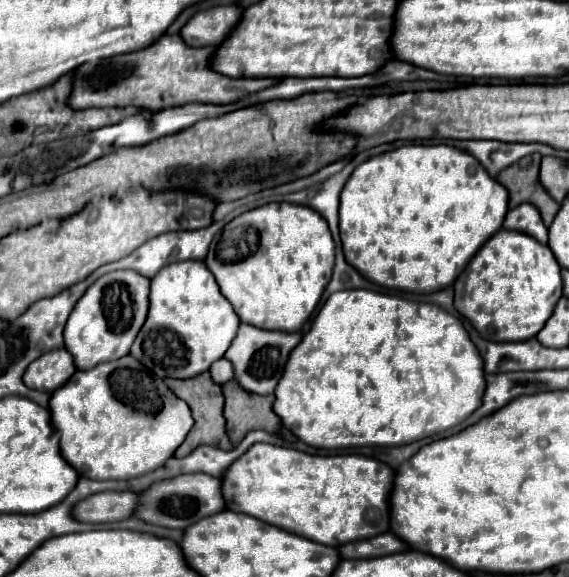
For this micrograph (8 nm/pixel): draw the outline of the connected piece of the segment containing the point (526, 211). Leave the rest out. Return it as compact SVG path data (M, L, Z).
M522 203L516 209L508 211L504 227L512 229L512 231L526 233L526 235L538 239L540 243L548 241L548 229L542 223L540 211L534 205L530 205L530 203Z

